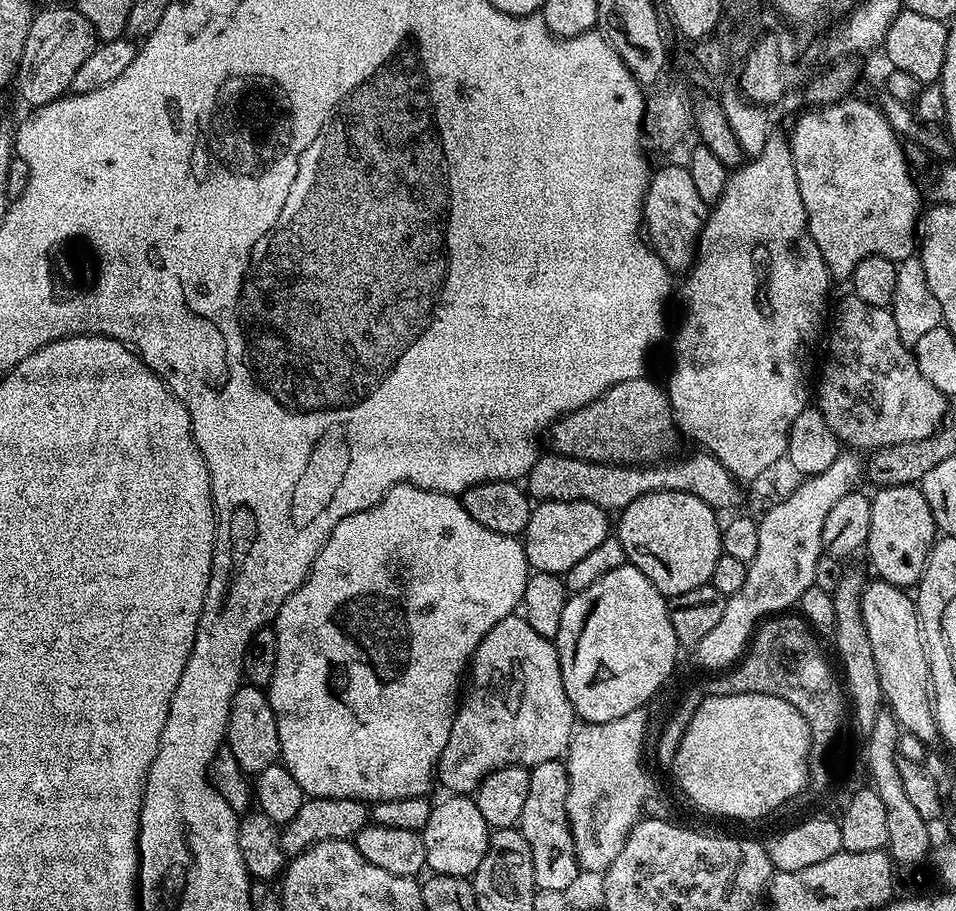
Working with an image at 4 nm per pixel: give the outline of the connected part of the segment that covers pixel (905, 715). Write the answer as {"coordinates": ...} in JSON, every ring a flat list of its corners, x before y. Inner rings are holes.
{"coordinates":[[879,578,873,581,860,596,860,613,862,622,866,622,866,634,870,634,870,646,874,649,874,666,878,666,883,703,909,737,925,742,935,741,938,733,932,675,916,601,905,589,895,588,890,582]]}

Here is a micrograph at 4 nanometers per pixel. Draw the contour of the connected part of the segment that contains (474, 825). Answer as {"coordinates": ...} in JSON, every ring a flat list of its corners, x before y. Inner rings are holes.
{"coordinates":[[448,794,445,800,433,803,430,822,426,822,422,833,424,849,428,859,427,867,438,876,463,876,472,878,482,862,488,848,490,829,486,818,478,811,471,795]]}

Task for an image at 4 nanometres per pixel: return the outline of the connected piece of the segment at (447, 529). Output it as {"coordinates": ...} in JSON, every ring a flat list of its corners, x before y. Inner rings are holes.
{"coordinates":[[396,484,388,492,385,492,383,498,374,505,373,508,362,510,358,514,350,514,346,518,342,518,334,526,334,530,330,534,330,538,322,546,322,550,314,558,312,569,308,571,308,577,302,582,302,586,298,586,298,590,294,590,294,594,290,594,290,598,286,598,280,604,280,609,274,621,276,629,276,637,278,638,278,662,274,666,274,678,267,686,268,701,274,710,274,718,278,722,278,742,280,743,280,760,286,770,290,770,290,774,294,774,294,782,298,782,298,786,302,786,305,797,316,797,318,799,354,799,363,802,375,802,378,800,393,800,394,798,418,798,419,796,428,796,431,793,434,777,436,775,436,763,440,761,442,750,446,750,446,742,450,742,450,730,454,726,454,718,458,707,458,697,462,692,462,680,460,684,460,671,469,667,472,656,478,650,478,646,482,642,482,638,486,638,486,634,494,626,498,626,498,622,502,622,502,618,513,615,521,607,524,599,524,591,526,590,526,582,530,575,528,567,528,559,524,553,523,543,515,536,507,536,506,534,494,534,494,530,486,530,486,526,481,526,479,522,474,522,474,518,470,518,470,514,466,514,463,503,455,495,446,492,431,492,429,488,419,488,413,484]]}

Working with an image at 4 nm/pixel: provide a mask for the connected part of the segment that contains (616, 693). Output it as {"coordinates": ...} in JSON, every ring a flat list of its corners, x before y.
{"coordinates":[[627,562,618,566,618,570,610,570,610,574,602,574,594,586,569,595,554,643,562,666,566,698,570,698,573,712,585,724,614,722,614,718,622,718,622,714,630,714,630,710,644,708,676,668,678,645,674,626,670,626,668,600,642,570]]}

